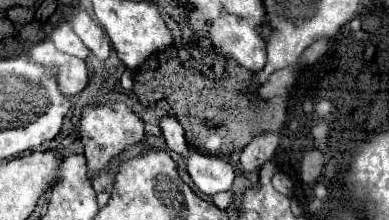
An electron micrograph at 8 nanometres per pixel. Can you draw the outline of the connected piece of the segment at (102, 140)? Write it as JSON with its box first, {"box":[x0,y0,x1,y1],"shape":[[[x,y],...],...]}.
{"box":[79,102,143,178],"shape":[[[111,102],[111,104],[91,104],[81,110],[79,118],[79,134],[85,148],[89,178],[95,176],[95,172],[103,170],[109,160],[119,154],[125,146],[135,144],[143,138],[143,120],[123,102]]]}

